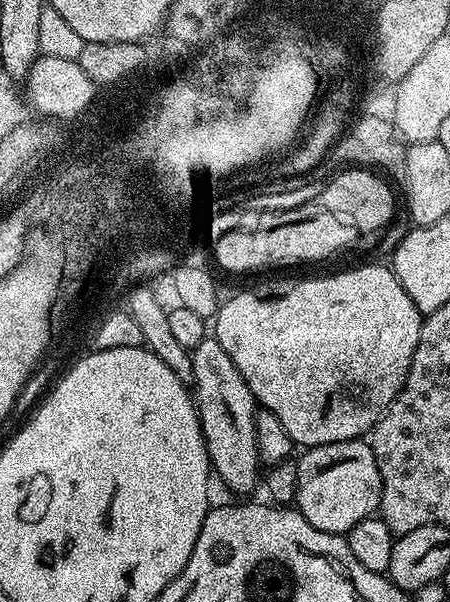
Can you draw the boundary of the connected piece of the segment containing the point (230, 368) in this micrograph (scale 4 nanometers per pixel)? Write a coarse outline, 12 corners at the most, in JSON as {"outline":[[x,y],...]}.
{"outline":[[214,338],[191,349],[213,473],[244,498],[262,480],[246,378]]}

